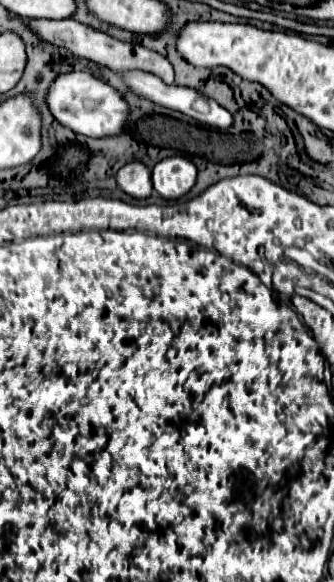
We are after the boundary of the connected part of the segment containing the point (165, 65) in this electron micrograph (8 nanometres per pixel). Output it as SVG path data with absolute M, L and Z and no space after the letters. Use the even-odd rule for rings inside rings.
M29 19L25 21L29 25L29 29L43 41L55 45L55 47L63 47L67 51L71 51L75 57L81 57L81 59L87 59L87 61L93 61L93 63L99 63L103 67L109 67L113 71L127 71L127 69L141 69L141 71L149 71L157 77L161 77L167 85L173 83L173 67L171 63L155 53L155 51L149 51L137 43L123 43L123 41L117 41L115 37L109 37L101 31L95 31L91 27L85 27L73 19L61 19L61 21L55 21L55 19Z

